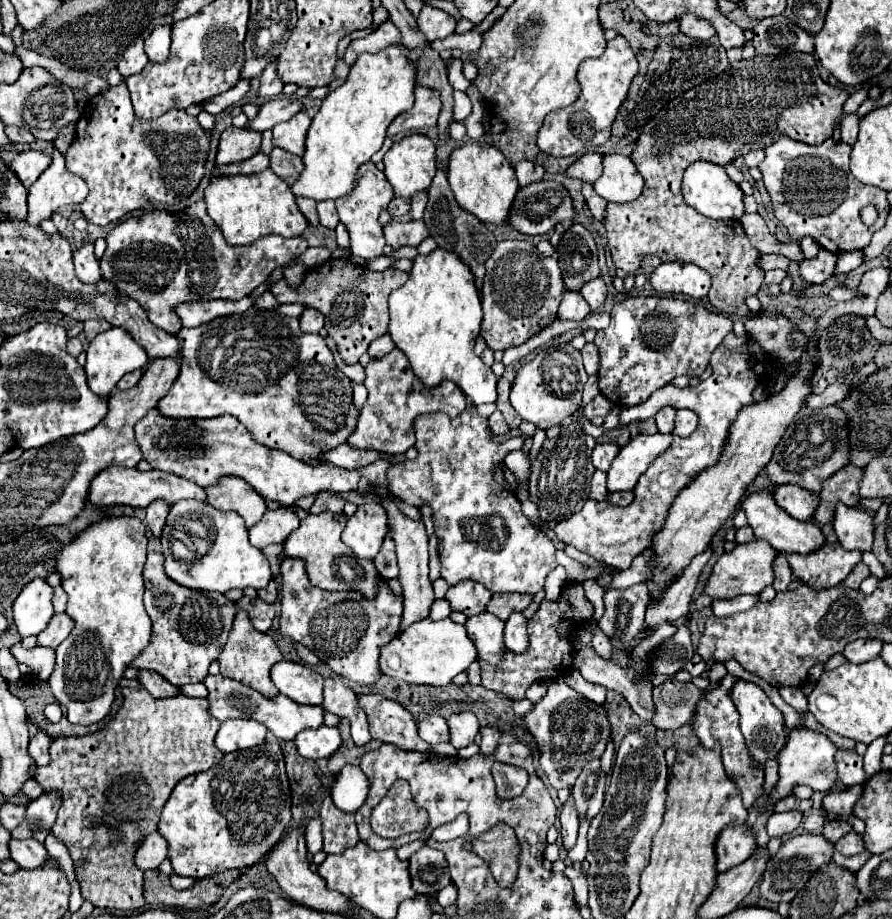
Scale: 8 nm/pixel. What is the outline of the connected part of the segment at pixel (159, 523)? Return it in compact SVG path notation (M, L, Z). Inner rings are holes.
M153 501L153 505L147 505L147 525L155 537L161 535L167 513L169 513L167 501Z

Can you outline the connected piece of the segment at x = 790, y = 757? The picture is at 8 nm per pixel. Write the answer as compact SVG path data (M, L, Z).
M807 727L793 729L789 733L787 745L783 747L783 751L781 751L779 759L777 759L779 761L779 783L773 789L771 799L779 801L779 799L791 795L791 789L795 785L809 785L813 791L821 791L821 793L833 789L833 785L837 783L837 777L835 777L835 753L837 753L837 747L829 741L827 735L811 731Z

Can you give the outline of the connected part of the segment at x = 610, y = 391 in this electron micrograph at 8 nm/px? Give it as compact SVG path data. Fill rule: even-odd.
M629 297L615 303L611 325L597 331L599 345L599 389L613 405L629 407L649 399L649 395L671 383L679 375L701 377L711 353L731 333L733 321L701 305L665 297Z

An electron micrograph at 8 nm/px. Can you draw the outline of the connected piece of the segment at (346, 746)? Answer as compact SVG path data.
M341 719L337 727L339 727L339 731L341 731L343 745L329 757L329 769L331 769L331 773L339 773L339 769L341 769L343 765L359 765L363 753L365 753L367 749L371 749L371 743L365 745L365 747L357 747L357 745L351 741L349 721L347 721L347 719Z

